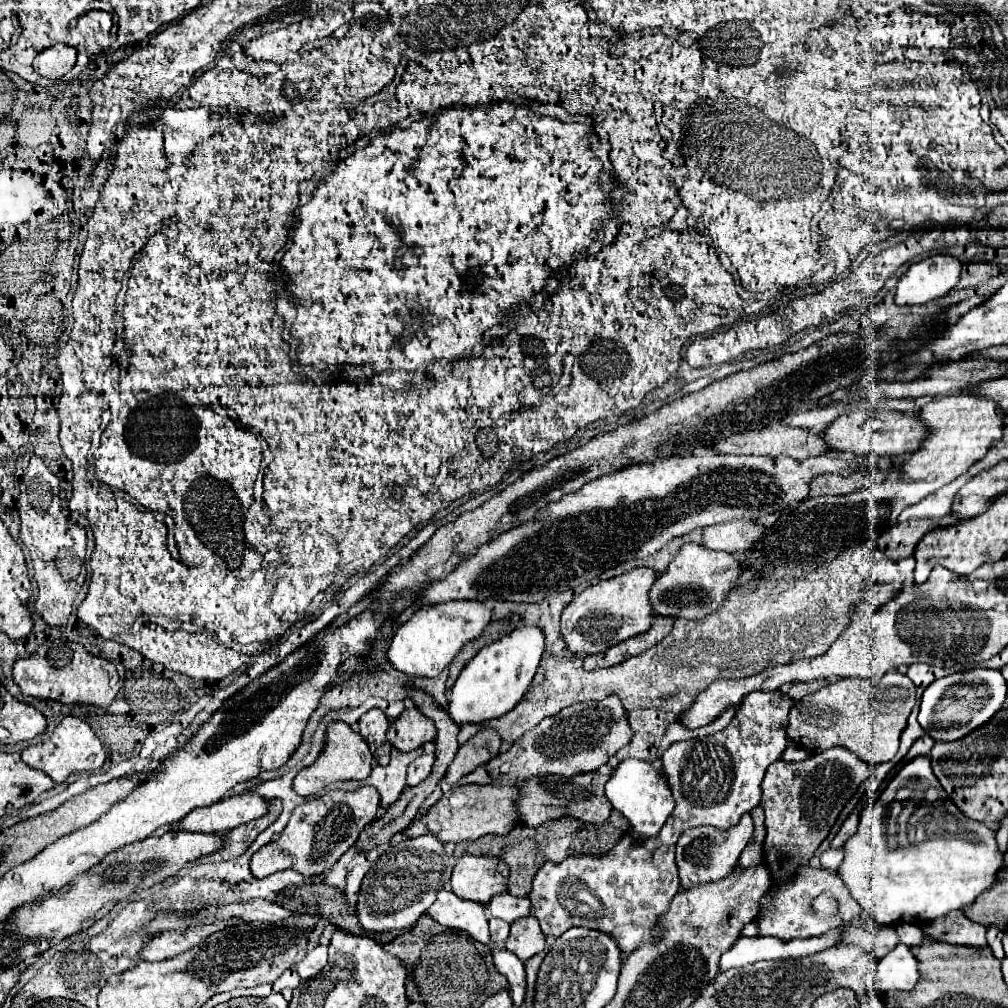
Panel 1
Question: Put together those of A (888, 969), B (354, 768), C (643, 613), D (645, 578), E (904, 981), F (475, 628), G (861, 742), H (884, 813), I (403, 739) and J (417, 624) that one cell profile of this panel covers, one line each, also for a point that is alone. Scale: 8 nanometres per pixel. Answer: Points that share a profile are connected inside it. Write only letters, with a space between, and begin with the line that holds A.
A E
B
C D
F J
G
H
I

